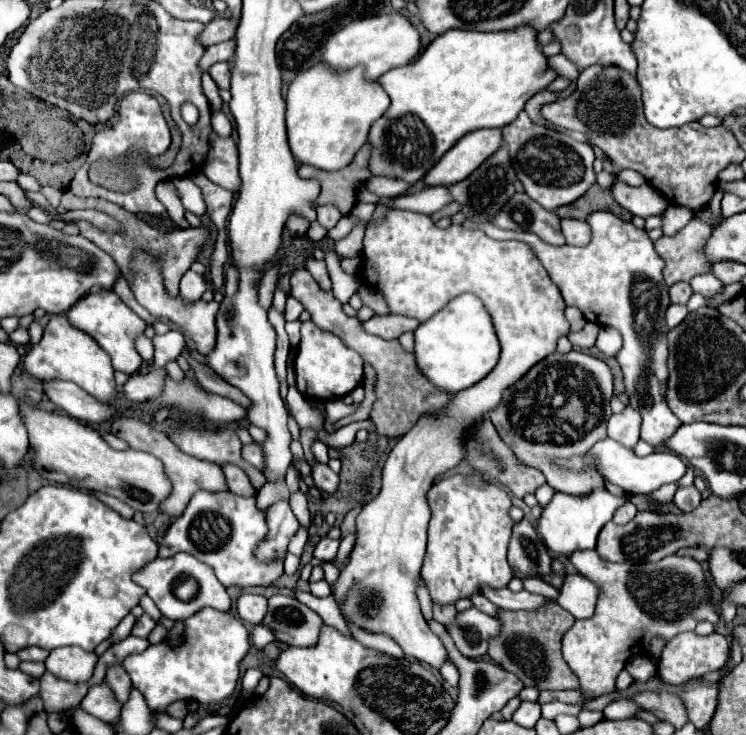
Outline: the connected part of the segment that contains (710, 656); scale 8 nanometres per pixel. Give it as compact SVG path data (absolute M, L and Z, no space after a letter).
M690 631L690 633L676 635L674 639L670 639L666 643L666 647L662 649L658 667L660 667L660 675L664 677L664 681L668 681L670 685L682 685L682 683L686 683L686 679L700 677L710 671L722 669L726 665L728 657L730 657L730 643L724 635L720 635L720 633L698 635L698 633Z

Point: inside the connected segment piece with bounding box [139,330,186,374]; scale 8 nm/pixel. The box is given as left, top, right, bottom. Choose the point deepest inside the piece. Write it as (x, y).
(167, 347)

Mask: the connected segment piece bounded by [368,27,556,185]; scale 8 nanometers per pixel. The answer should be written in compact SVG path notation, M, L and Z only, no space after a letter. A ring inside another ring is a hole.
M532 27L506 31L506 35L450 29L444 35L438 35L412 63L396 67L378 79L392 103L386 115L382 115L370 127L368 143L372 145L372 153L368 159L368 169L376 177L402 179L414 185L440 161L448 149L458 143L458 139L476 129L504 127L506 123L512 123L524 109L524 103L554 79L556 73L548 67L546 57L540 53L536 31Z

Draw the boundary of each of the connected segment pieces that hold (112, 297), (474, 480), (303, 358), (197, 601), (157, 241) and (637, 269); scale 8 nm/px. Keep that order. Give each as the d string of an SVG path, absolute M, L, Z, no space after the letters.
M114 291L86 295L72 309L68 309L66 315L70 323L74 323L74 327L80 327L98 341L98 345L110 355L112 367L116 371L122 371L126 375L138 371L138 367L142 365L142 357L134 349L134 337L146 329L146 321L142 321L128 305L124 305Z
M452 475L436 481L428 491L432 511L428 527L428 547L422 567L422 579L434 605L454 605L458 599L470 599L482 587L506 587L514 577L506 561L506 549L514 519L510 517L510 495L476 475Z
M312 321L302 323L302 339L294 357L294 371L296 389L304 397L316 401L332 401L348 395L362 383L362 367L362 357L356 351L346 349L346 345L336 335L324 333Z
M176 553L174 557L168 557L168 559L156 557L146 567L138 569L132 575L132 581L138 583L140 587L144 587L148 597L160 609L160 613L172 621L186 619L186 617L194 615L196 611L200 611L202 607L212 607L218 611L230 609L226 587L216 579L216 575L210 567L206 567L204 563L200 563L198 559L194 559L188 553Z
M66 191L64 195L64 209L72 211L72 209L96 209L96 211L102 211L106 215L110 215L112 219L116 219L120 223L120 231L104 231L104 229L98 229L94 227L92 223L80 219L76 221L76 225L80 227L80 233L88 239L88 241L94 241L102 251L106 251L120 267L123 276L127 281L132 279L130 275L130 255L136 251L136 249L146 249L150 251L152 255L158 255L162 257L162 271L164 271L164 279L166 279L166 289L170 291L170 295L176 295L178 293L178 283L182 279L182 275L190 269L190 265L196 261L198 253L202 251L202 247L206 245L206 239L210 235L210 231L206 227L198 227L198 229L176 229L176 231L170 231L170 233L162 233L150 225L146 225L144 221L140 221L134 213L106 201L106 199L82 199L82 197L74 197L70 191Z
M596 211L588 215L586 223L592 229L592 239L584 247L554 247L538 241L534 233L506 231L494 227L492 223L484 223L482 229L494 239L524 241L560 289L566 305L578 307L588 321L610 325L622 333L624 345L618 351L616 359L624 373L624 385L630 397L630 405L642 415L640 439L644 439L652 447L664 447L666 439L670 439L670 435L674 435L674 431L682 425L664 401L668 379L668 329L664 323L664 313L670 305L668 287L662 281L664 263L654 251L654 243L644 229L638 229L632 223L610 215L610 211Z

